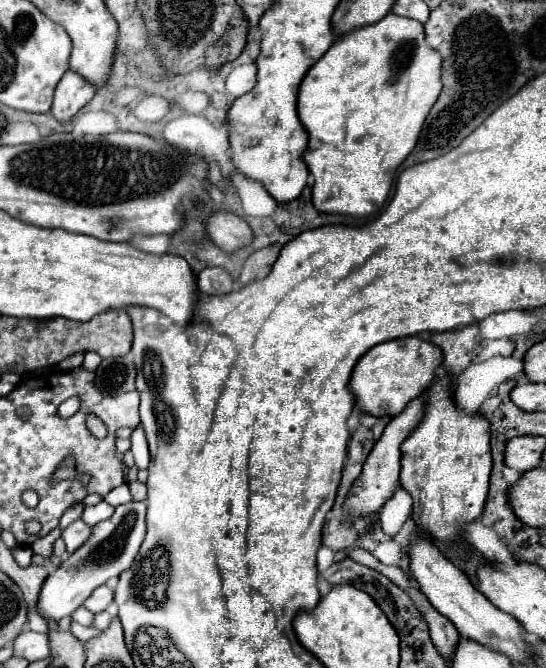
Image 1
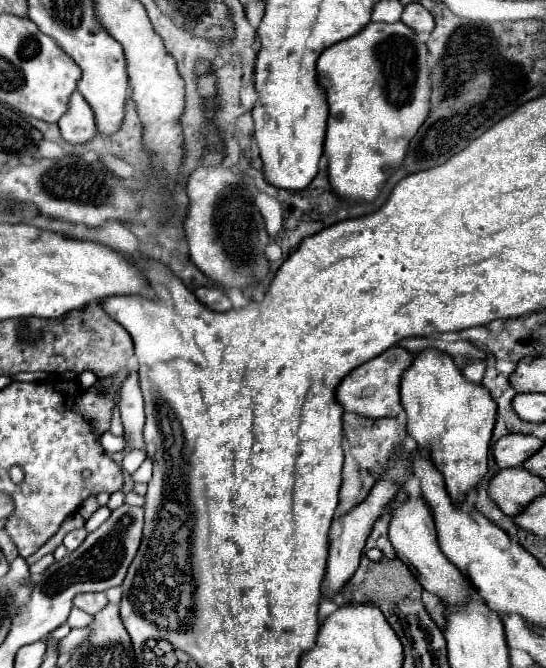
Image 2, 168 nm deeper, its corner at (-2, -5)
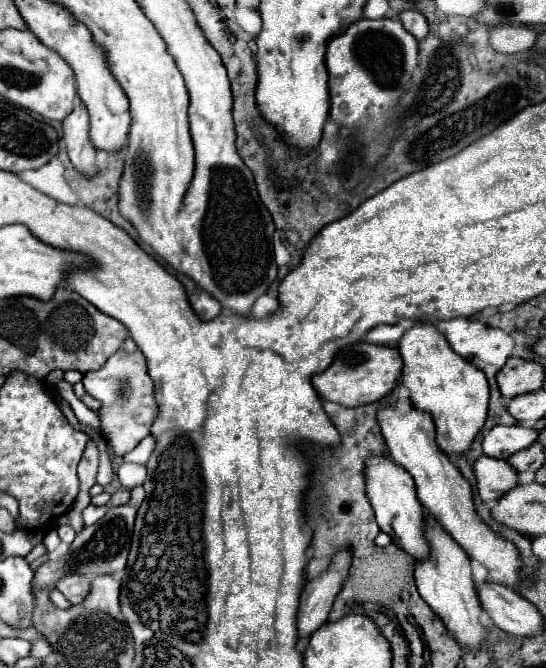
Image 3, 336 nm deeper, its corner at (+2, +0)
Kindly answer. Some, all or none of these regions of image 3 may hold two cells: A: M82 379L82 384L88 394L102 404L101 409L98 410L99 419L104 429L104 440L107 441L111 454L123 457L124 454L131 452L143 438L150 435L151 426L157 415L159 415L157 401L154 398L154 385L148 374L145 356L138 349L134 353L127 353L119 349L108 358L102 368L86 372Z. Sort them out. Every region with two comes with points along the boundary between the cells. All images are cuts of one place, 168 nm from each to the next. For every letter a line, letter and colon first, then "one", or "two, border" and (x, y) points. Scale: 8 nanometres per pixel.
A: one

